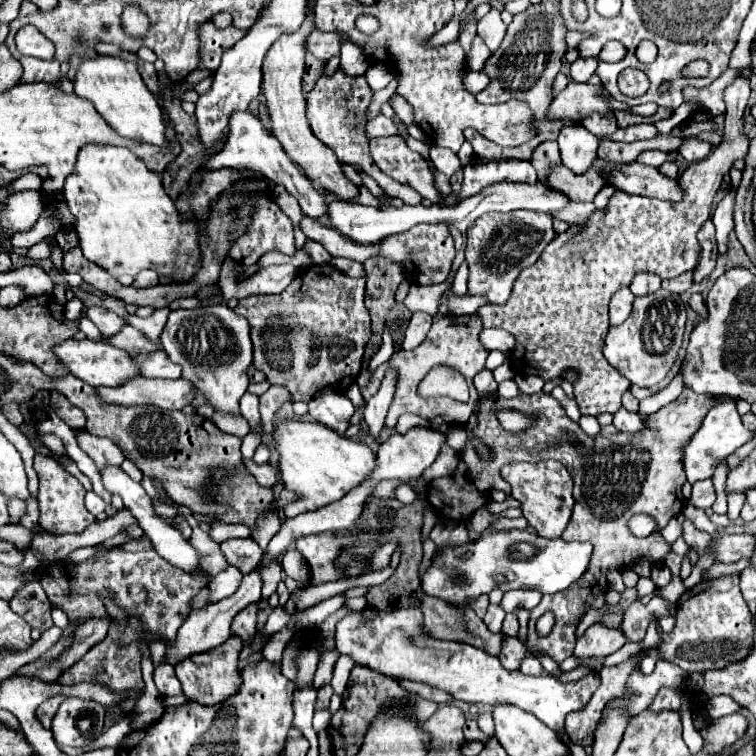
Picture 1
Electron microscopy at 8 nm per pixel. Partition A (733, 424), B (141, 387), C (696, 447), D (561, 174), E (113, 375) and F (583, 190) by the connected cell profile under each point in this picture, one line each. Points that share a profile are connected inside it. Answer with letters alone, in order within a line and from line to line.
A C
B
D F
E

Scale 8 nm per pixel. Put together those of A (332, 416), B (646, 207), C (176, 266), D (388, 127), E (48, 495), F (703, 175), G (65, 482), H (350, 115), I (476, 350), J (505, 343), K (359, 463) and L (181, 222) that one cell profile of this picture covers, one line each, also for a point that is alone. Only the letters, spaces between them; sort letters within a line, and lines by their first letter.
A
B F
C L
D
E G
H
I
J
K

